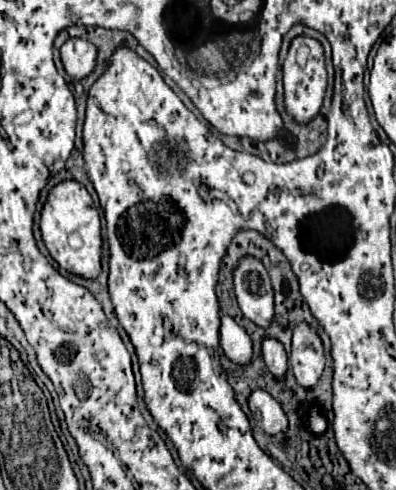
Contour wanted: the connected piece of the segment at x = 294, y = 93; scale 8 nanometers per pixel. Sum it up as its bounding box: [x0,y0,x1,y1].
[282,38,326,126]

